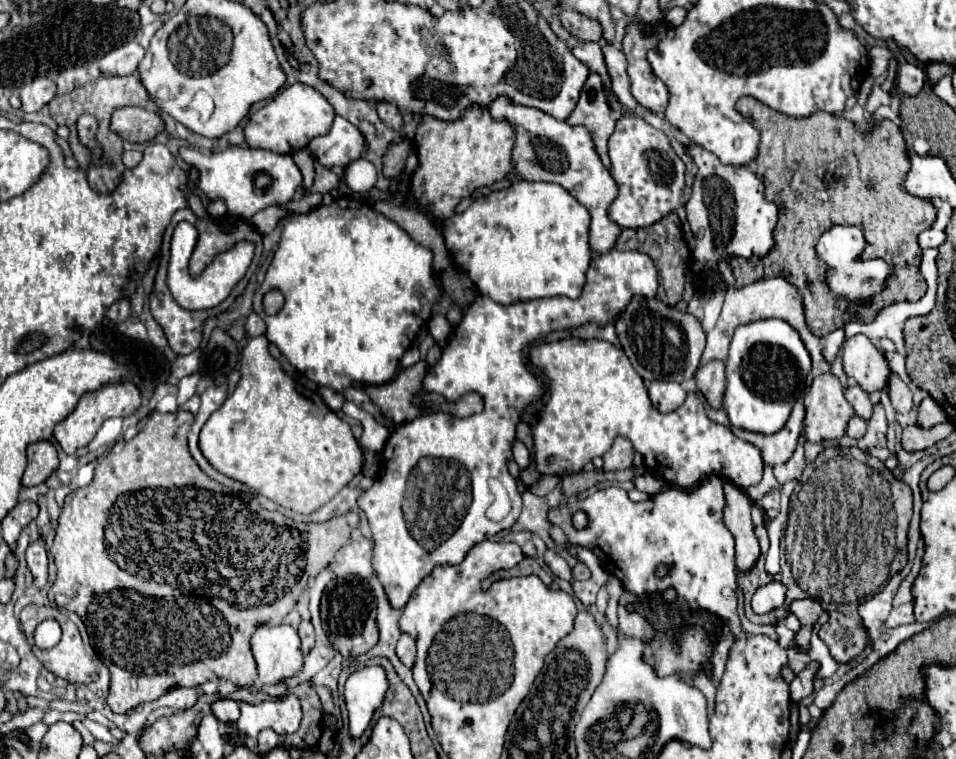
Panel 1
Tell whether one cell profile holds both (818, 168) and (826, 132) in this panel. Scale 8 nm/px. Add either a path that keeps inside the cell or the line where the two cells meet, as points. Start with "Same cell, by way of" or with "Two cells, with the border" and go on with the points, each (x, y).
Same cell, by way of (829, 158)

